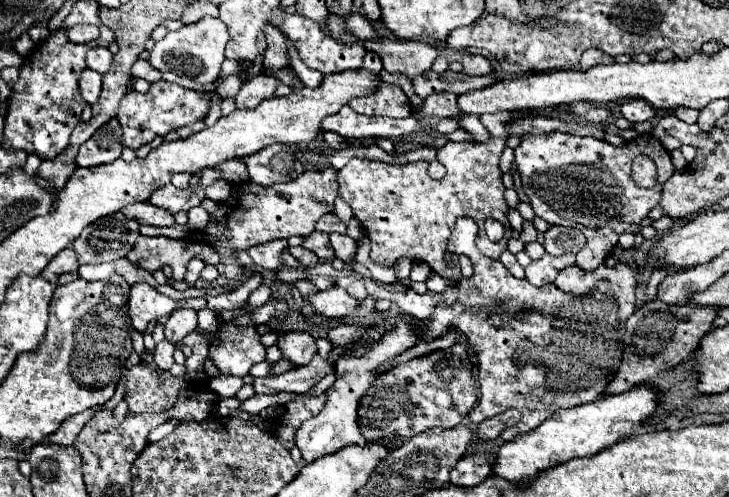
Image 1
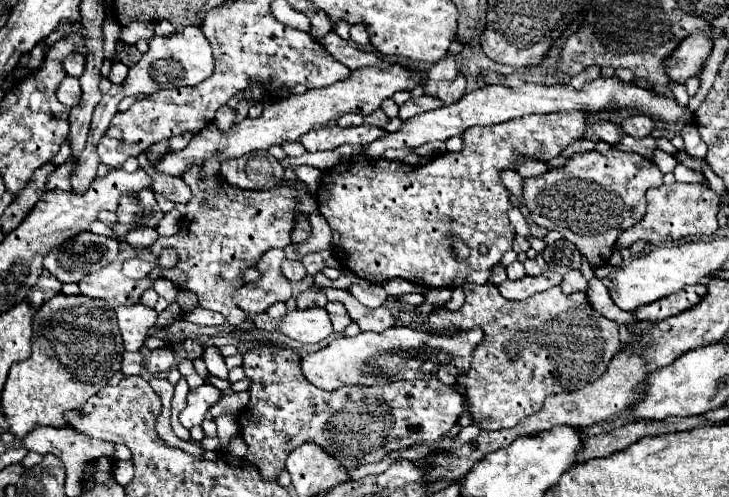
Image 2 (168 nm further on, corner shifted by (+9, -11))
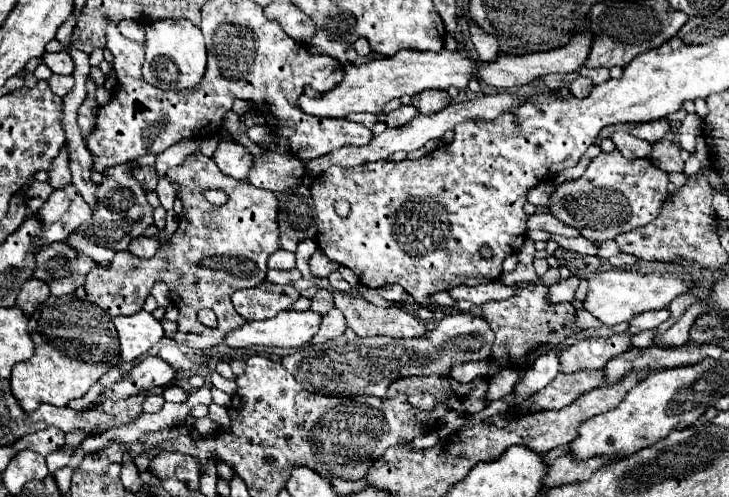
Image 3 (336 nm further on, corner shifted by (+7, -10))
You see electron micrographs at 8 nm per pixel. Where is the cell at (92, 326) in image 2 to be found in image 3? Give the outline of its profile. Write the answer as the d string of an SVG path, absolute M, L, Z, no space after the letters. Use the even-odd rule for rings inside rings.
M51 296L33 312L29 332L35 354L27 362L15 364L11 374L11 392L27 414L33 414L43 402L67 406L69 400L85 396L109 368L121 362L119 338L111 324L111 316L89 300Z

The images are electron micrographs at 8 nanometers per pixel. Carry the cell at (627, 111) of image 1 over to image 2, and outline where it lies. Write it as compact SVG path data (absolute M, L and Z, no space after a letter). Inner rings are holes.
M631 115L621 123L621 129L635 139L643 139L655 129L655 121L647 115Z

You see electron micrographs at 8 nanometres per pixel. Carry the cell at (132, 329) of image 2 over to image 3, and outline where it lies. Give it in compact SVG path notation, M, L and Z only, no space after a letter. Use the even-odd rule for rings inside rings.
M145 310L133 316L115 316L113 324L121 342L121 358L127 362L143 358L163 338L161 322Z

